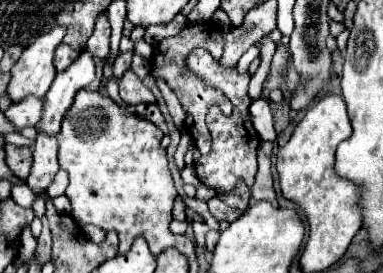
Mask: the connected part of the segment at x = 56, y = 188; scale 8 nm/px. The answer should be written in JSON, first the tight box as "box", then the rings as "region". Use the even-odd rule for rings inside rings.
{"box":[47,169,69,201],"region":[[[59,169],[57,175],[55,175],[55,179],[53,179],[53,183],[49,185],[49,191],[47,191],[49,201],[51,201],[53,197],[57,197],[57,195],[63,195],[65,189],[67,189],[67,183],[69,183],[69,179],[67,179],[67,175],[65,175],[65,169]]]}

